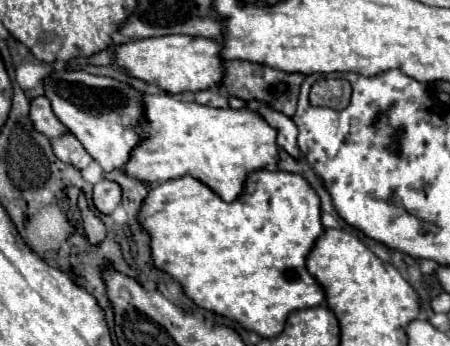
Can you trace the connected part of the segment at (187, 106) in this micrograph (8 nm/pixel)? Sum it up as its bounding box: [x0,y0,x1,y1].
[124,95,278,201]

